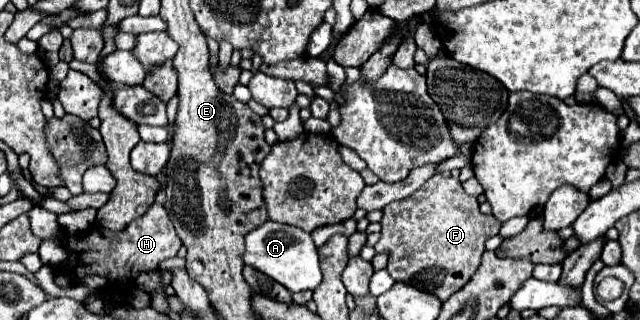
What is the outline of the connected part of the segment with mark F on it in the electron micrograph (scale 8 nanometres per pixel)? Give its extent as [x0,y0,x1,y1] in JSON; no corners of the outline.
[375,174,501,300]

